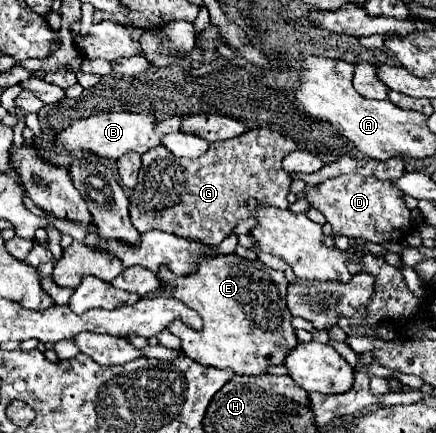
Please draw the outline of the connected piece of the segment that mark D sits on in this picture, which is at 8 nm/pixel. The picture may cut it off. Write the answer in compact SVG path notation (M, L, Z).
M343 174L307 188L305 198L313 208L325 214L327 222L333 226L335 238L347 236L349 240L363 238L367 244L385 244L391 240L403 240L409 234L407 228L413 228L411 210L401 200L401 192L397 192L397 188L389 188L389 184L377 178Z

